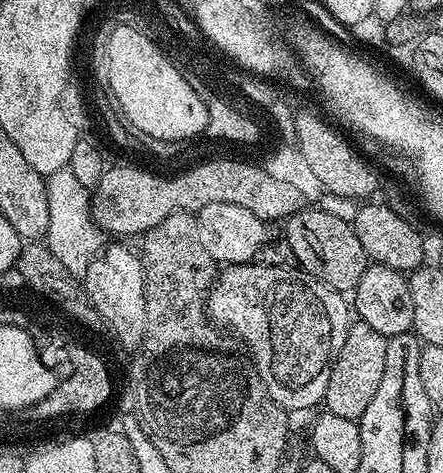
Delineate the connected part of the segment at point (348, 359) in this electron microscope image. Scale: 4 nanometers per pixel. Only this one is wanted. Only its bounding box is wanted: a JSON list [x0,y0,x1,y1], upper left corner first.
[323,320,387,421]

